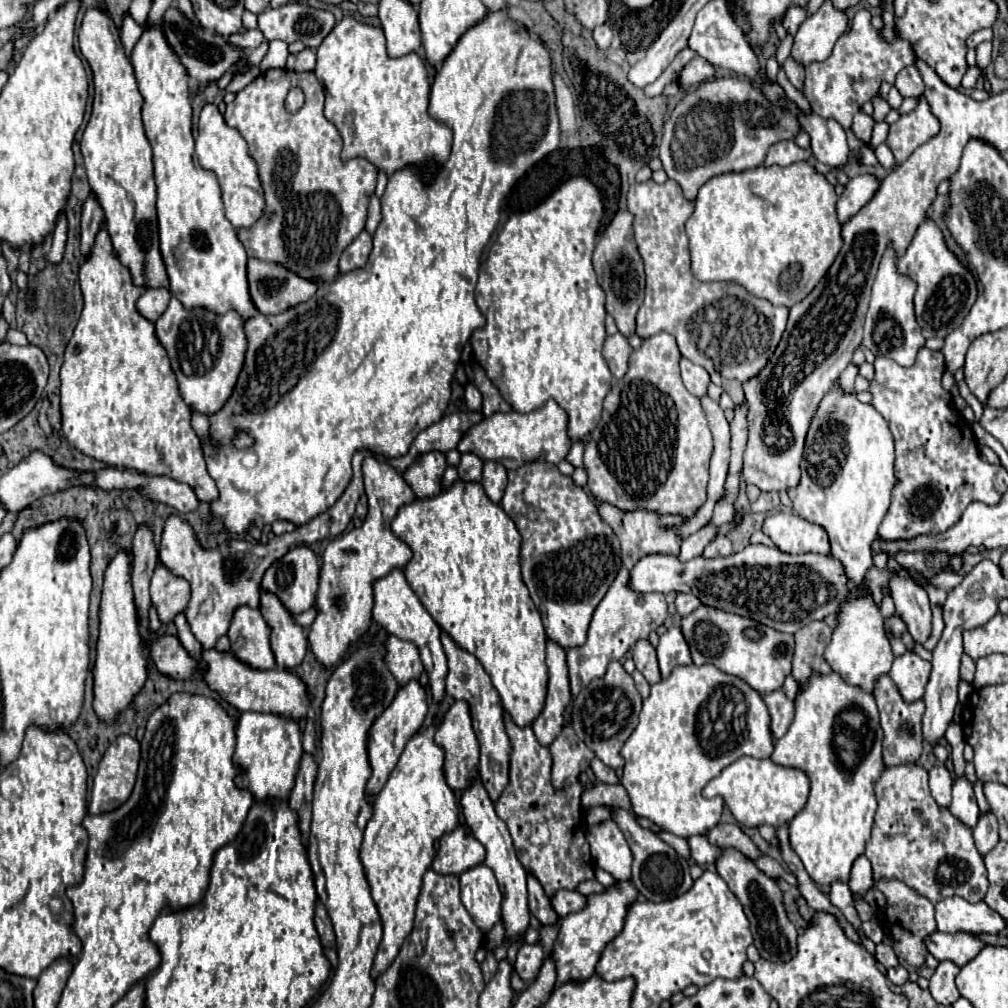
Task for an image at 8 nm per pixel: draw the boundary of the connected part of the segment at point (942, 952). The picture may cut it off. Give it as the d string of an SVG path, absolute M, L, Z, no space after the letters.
M931 933L925 937L925 945L929 949L929 953L937 959L937 961L953 961L959 967L965 965L967 961L971 961L983 947L985 943L981 943L977 937L973 937L971 933Z

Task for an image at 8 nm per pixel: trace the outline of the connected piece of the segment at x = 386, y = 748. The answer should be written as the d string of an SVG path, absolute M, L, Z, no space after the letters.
M413 679L397 691L397 697L393 699L393 703L383 711L383 715L379 715L375 719L375 723L369 731L369 745L367 745L369 761L371 761L371 769L373 769L373 775L367 783L367 793L369 793L371 801L377 797L377 793L387 783L391 771L395 769L395 765L399 761L399 755L403 753L405 743L411 739L413 733L419 731L425 717L427 717L427 693L421 687L421 683L417 679Z

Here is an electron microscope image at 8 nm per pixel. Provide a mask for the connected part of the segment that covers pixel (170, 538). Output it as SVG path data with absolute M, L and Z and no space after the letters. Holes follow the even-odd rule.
M369 451L355 453L355 457L353 457L353 479L333 507L329 507L325 513L317 515L309 523L301 525L297 531L285 533L285 535L275 535L267 543L249 543L245 539L227 539L209 551L209 549L203 549L199 545L195 529L189 523L185 523L177 515L167 517L165 527L163 527L159 557L173 557L171 571L179 577L185 577L191 583L191 601L187 605L185 615L187 615L187 621L191 625L195 639L201 643L203 649L215 647L217 639L227 633L233 611L239 605L259 607L259 585L261 585L263 573L267 571L267 567L273 561L281 559L291 545L311 545L311 543L319 541L319 529L321 529L321 539L341 535L347 529L351 517L355 515L357 495L363 495L363 491L361 491L361 461L367 455L373 455L373 453L369 453ZM211 587L213 587L213 611L203 611L201 603L207 599Z

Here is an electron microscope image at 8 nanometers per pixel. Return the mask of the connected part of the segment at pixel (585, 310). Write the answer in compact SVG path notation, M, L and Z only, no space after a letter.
M571 177L535 209L509 217L489 249L475 289L477 307L487 323L471 335L473 359L487 371L501 397L519 413L541 409L549 399L555 399L569 415L569 437L573 441L589 435L599 423L601 405L613 377L601 355L607 337L605 291L599 287L591 265L601 217L603 201L597 185L587 177Z

